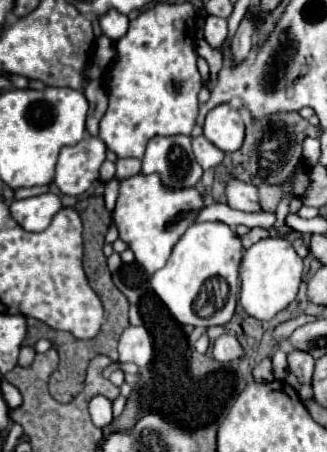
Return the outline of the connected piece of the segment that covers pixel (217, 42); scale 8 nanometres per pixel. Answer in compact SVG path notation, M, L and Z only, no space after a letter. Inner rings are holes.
M207 16L205 20L205 40L211 46L221 46L227 38L227 20L217 16Z

